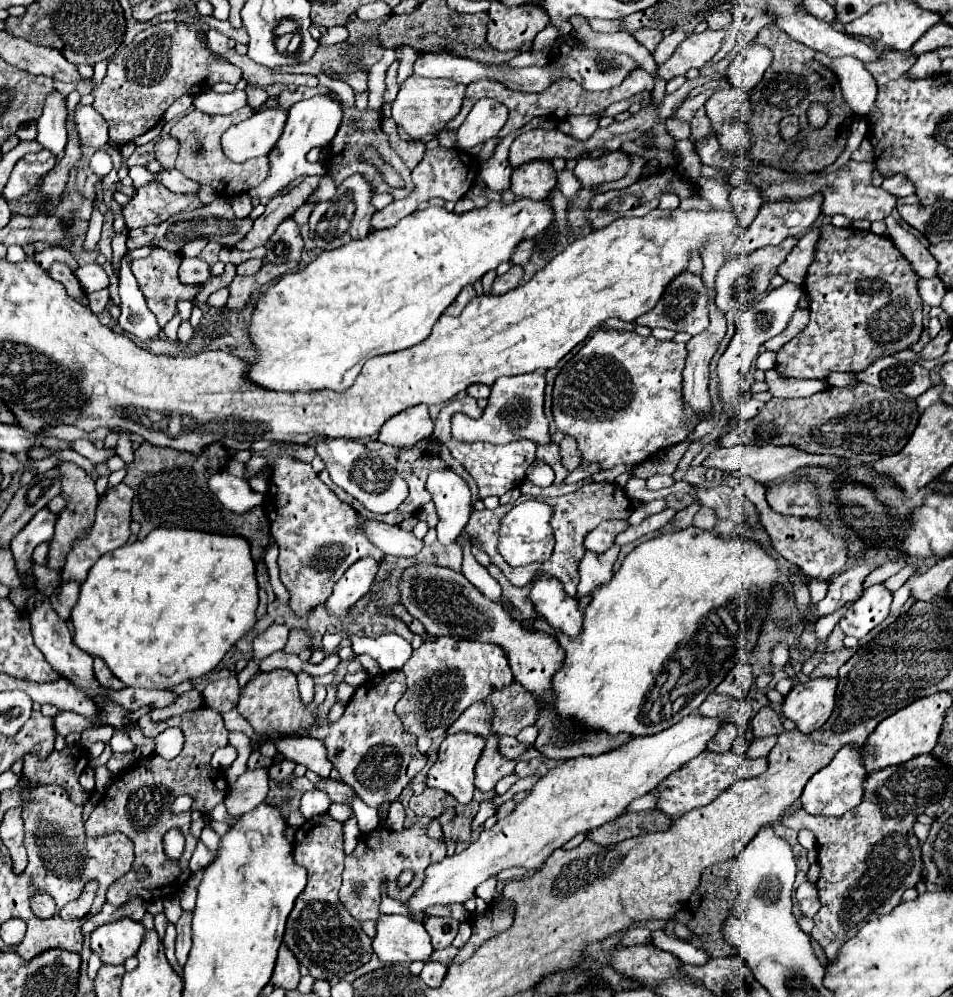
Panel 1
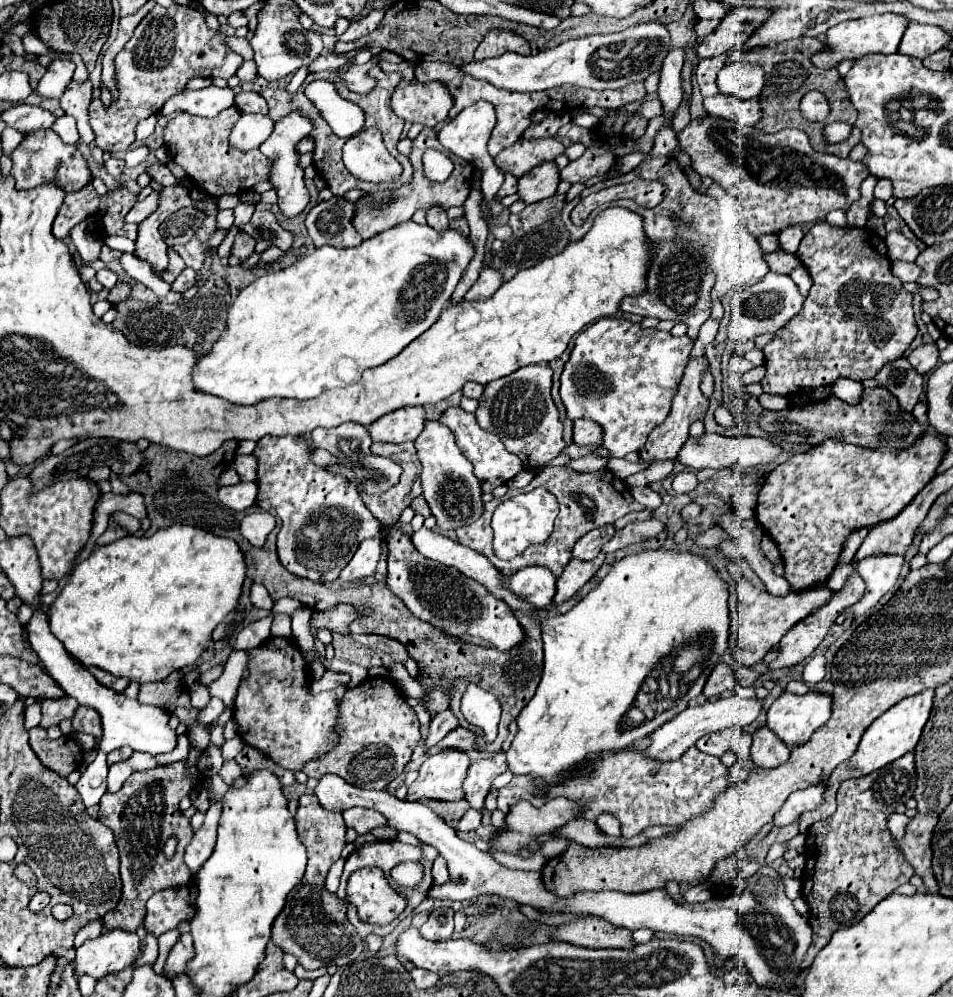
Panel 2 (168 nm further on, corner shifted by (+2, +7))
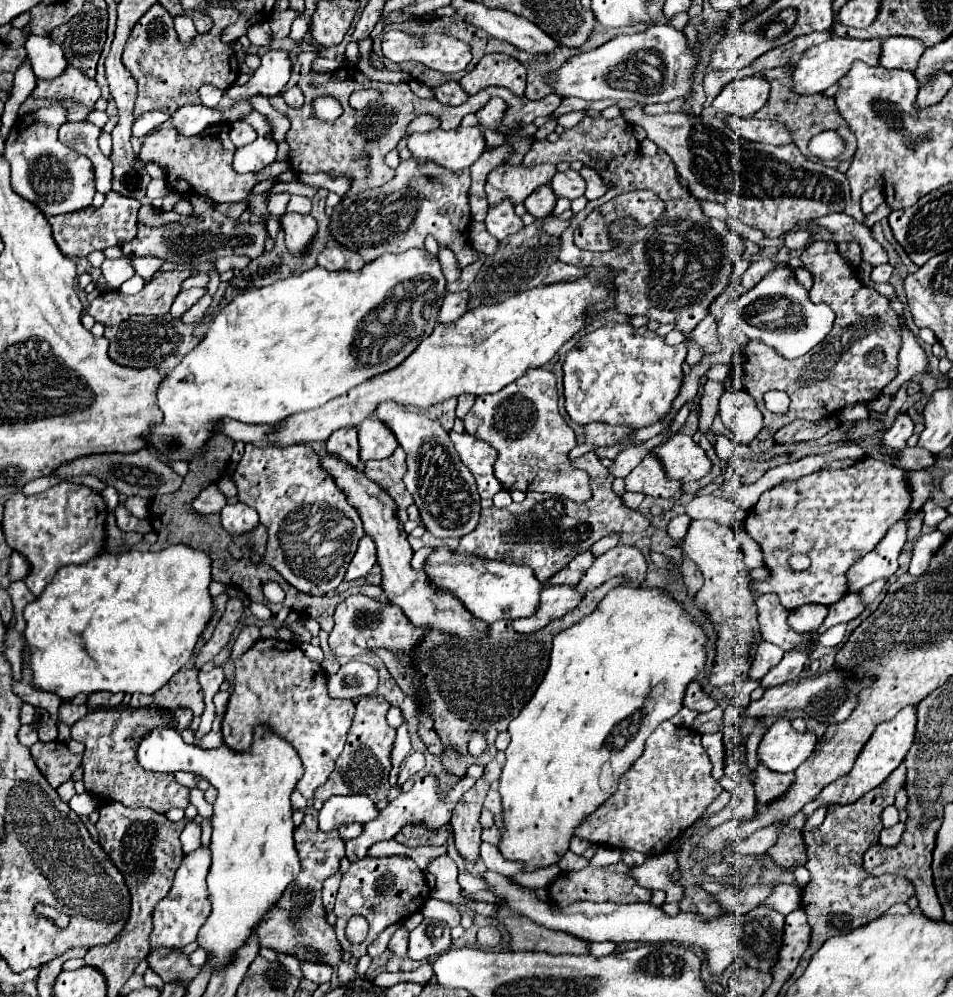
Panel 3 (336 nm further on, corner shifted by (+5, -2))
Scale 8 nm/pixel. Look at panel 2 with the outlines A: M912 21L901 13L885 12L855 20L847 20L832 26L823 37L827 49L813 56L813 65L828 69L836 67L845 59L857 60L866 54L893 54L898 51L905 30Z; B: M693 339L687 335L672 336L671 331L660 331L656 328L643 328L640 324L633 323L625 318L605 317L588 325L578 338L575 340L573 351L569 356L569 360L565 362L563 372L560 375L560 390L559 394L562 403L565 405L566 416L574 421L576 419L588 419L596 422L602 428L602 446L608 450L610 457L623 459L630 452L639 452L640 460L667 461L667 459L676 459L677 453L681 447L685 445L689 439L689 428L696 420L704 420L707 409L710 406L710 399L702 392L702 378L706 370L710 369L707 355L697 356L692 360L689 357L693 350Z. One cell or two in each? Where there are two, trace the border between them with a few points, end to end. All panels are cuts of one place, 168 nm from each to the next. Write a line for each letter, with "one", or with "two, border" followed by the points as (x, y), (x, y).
A: one
B: two, border (689, 358), (683, 367), (666, 417), (645, 438), (645, 443), (639, 451)

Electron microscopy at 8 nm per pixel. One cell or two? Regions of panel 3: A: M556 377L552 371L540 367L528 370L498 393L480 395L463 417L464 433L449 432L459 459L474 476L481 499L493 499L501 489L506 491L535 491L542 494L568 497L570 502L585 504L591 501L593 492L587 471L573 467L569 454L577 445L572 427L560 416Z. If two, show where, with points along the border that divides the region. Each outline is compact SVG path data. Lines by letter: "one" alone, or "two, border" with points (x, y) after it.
A: two, border (464, 432), (485, 441), (496, 451), (496, 457), (493, 462), (493, 475), (502, 487)

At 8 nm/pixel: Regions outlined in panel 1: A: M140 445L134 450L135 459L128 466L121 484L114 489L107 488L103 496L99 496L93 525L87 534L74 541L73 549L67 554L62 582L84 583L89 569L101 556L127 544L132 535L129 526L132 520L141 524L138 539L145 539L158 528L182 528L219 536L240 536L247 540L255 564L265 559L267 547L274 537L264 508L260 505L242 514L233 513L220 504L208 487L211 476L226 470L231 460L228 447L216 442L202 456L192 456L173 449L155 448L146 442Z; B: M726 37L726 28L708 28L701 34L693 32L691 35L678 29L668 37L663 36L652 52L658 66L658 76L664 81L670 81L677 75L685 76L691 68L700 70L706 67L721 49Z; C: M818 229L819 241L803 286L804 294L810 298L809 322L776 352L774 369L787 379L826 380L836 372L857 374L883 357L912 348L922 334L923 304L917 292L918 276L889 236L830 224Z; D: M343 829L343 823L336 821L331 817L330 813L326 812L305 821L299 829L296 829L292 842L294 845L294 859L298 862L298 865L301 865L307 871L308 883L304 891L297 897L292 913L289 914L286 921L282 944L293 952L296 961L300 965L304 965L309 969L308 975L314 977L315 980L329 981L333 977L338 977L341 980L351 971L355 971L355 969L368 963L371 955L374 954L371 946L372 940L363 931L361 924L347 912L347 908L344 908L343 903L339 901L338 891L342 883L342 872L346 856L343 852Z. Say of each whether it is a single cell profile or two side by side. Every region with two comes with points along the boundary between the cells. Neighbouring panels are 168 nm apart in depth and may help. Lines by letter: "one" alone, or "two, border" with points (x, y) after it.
A: two, border (122, 481), (133, 493), (131, 500), (132, 519)
B: two, border (688, 35), (666, 61), (658, 66)
C: one
D: one

